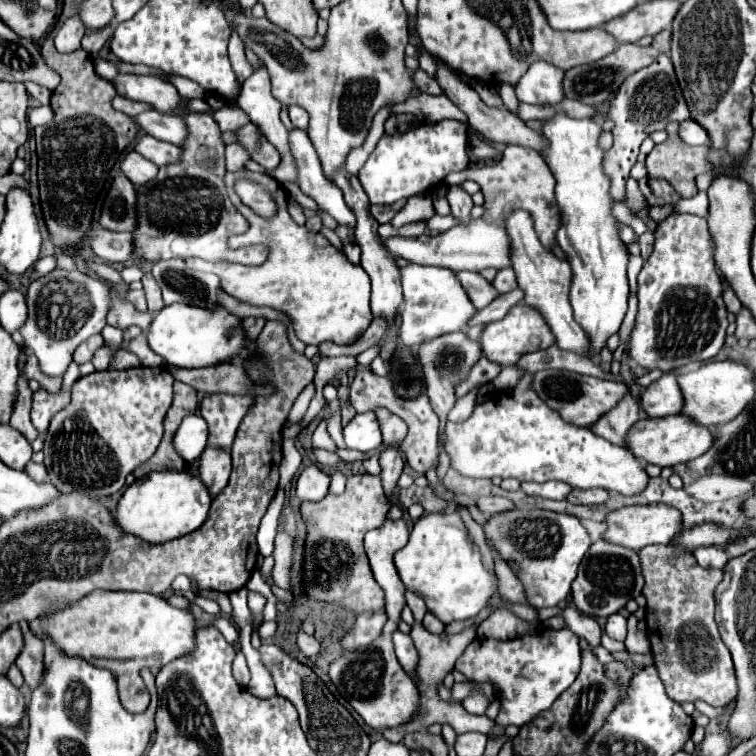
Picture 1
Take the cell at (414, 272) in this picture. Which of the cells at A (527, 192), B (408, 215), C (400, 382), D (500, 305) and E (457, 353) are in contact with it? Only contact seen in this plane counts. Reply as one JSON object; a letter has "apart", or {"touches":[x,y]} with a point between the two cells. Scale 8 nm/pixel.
{"A":{"touches":[432,265]},"B":"apart","C":{"touches":[407,346]},"D":{"touches":[470,317]},"E":{"touches":[440,335]}}

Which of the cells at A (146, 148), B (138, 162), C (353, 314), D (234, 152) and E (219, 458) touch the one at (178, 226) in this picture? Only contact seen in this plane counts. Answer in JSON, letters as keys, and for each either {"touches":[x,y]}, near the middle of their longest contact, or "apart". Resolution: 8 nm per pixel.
{"A":{"touches":[175,161]},"B":{"touches":[150,180]},"C":{"touches":[237,210]},"D":{"touches":[224,159]},"E":"apart"}

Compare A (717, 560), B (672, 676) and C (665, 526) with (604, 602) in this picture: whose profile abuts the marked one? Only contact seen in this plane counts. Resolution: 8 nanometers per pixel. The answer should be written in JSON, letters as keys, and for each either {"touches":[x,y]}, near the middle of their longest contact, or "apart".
{"A":"apart","B":{"touches":[641,572]},"C":{"touches":[620,545]}}

